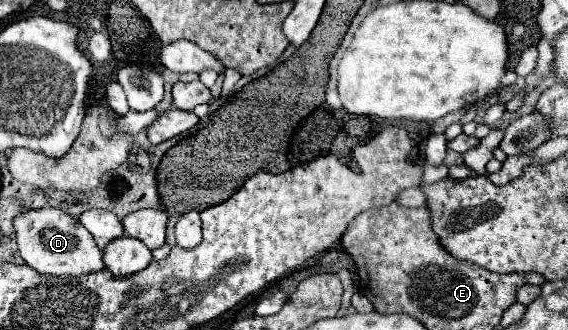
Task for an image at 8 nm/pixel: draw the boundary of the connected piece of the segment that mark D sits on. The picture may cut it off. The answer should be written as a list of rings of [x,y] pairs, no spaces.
[[[42,208],[28,210],[26,214],[16,216],[16,240],[24,262],[30,268],[36,268],[40,274],[52,276],[84,276],[90,272],[98,272],[104,268],[102,250],[96,246],[92,234],[80,226],[76,218],[58,210],[58,208]]]

